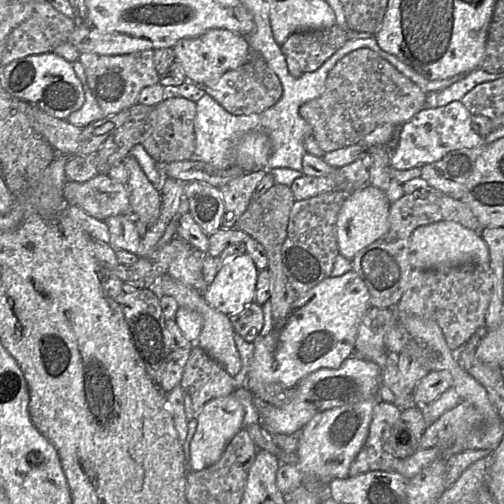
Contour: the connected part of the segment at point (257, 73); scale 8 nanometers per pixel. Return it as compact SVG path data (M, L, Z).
M252 52L249 60L241 67L227 71L217 81L196 85L233 115L261 113L275 105L283 93L281 82L274 71L260 55Z

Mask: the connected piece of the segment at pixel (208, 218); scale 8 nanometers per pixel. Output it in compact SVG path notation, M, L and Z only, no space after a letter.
M203 181L186 182L184 188L189 203L188 213L202 231L211 236L222 227L225 203L219 188Z

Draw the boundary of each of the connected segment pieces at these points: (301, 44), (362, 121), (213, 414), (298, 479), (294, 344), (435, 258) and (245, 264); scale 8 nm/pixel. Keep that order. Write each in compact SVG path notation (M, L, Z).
M335 24L326 29L295 32L281 45L281 50L299 64L303 73L310 73L320 68L347 40L347 30Z
M361 48L348 53L336 63L328 74L323 94L301 105L299 115L310 125L311 135L327 153L358 144L366 135L384 124L402 126L425 109L426 97L426 92L387 60L370 49Z
M233 394L208 401L195 417L197 427L190 442L188 468L199 471L215 464L232 438L244 429L244 415L243 405Z
M367 399L352 404L324 410L316 414L301 430L296 450L297 462L281 463L276 473L276 485L281 493L289 494L301 486L303 478L310 474L343 479L349 467L365 443L373 408L379 399Z
M353 269L341 276L323 279L304 296L297 298L286 317L279 323L275 323L270 332L255 340L248 376L283 387L296 387L301 379L320 368L340 367L345 359L355 353L358 326L370 308L369 298L367 286Z
M439 221L420 226L410 237L409 262L414 269L447 269L489 261L489 249L481 235L454 221Z
M247 253L224 261L213 282L203 292L216 311L232 315L255 301L257 269Z

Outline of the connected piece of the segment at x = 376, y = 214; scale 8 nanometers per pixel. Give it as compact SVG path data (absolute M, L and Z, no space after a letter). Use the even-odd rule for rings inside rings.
M366 185L352 191L345 199L337 217L337 243L339 253L352 260L356 254L389 230L390 202L377 187Z

